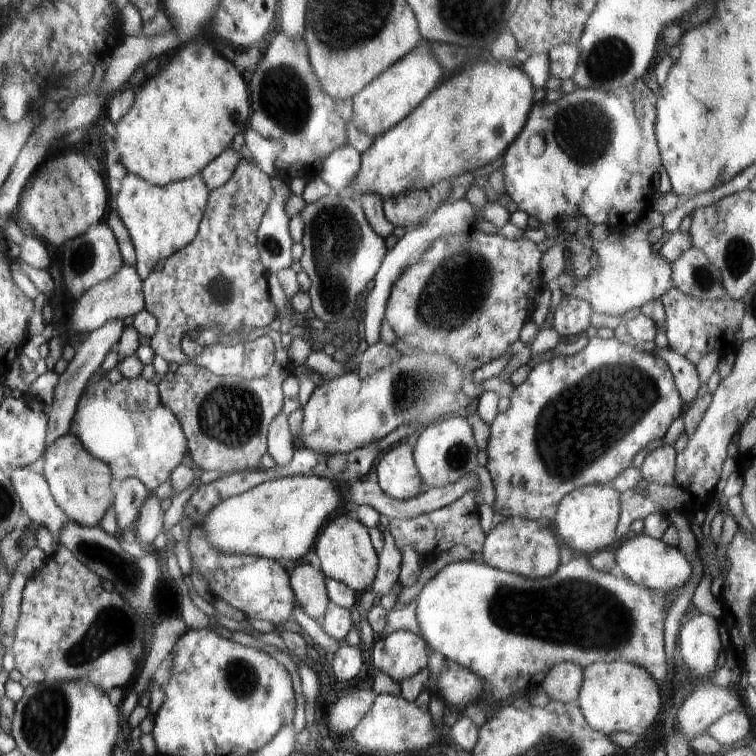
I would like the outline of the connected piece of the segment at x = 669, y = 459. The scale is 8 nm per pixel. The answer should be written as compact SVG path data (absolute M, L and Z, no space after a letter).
M662 446L652 450L642 466L642 478L650 484L660 484L660 486L674 486L676 484L676 451L673 446Z

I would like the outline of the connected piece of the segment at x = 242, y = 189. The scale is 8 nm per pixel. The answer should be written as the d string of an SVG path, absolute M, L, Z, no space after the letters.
M242 157L234 169L232 178L210 192L208 206L200 220L196 238L169 256L162 271L152 271L143 281L145 310L155 316L158 328L156 334L150 338L149 347L154 354L160 354L168 362L183 365L190 358L180 346L182 338L187 336L190 330L208 326L219 337L228 340L244 338L249 330L267 328L279 316L268 291L268 275L256 248L257 230L274 194L270 180L271 177L264 174L256 163Z

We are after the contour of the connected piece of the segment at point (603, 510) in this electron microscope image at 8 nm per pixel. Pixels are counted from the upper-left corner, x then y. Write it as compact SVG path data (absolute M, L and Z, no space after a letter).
M586 485L562 498L555 516L557 534L579 554L593 556L616 541L620 493L611 485Z

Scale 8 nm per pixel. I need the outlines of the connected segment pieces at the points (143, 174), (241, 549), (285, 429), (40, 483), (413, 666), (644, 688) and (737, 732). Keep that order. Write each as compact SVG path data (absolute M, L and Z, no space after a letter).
M196 40L186 42L172 56L168 66L156 78L144 84L128 114L120 118L120 124L116 122L114 148L118 160L124 162L128 173L158 186L201 174L219 154L231 148L236 134L248 128L251 113L248 88L243 76L236 72L232 64L220 56L214 56L214 48Z
M302 474L264 481L214 507L201 523L204 538L220 554L291 560L294 565L312 548L328 514L344 503L337 484L326 478Z
M280 412L270 422L266 437L267 454L279 467L286 466L293 461L295 448L292 438L292 432L288 426L288 416Z
M30 467L14 468L8 474L21 502L21 510L38 526L44 526L54 537L59 536L62 526L70 522L58 508L44 475L32 472Z
M394 631L370 646L372 662L396 683L412 678L428 666L429 645L412 631Z
M616 661L595 662L583 669L583 673L578 705L592 730L613 737L619 733L632 733L642 739L658 723L660 684L647 670L636 664Z
M737 709L715 720L706 731L716 742L732 746L744 740L750 732L750 720L744 710Z

